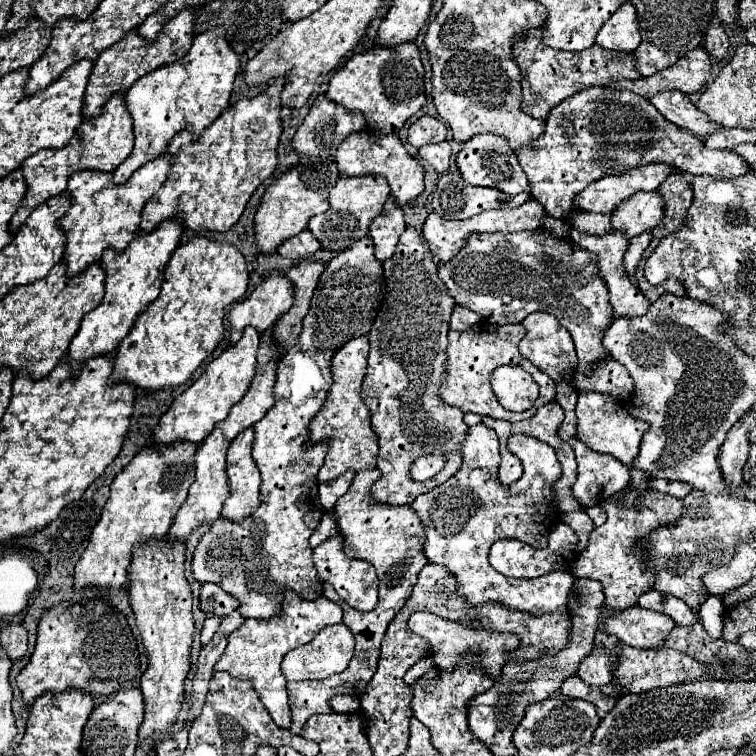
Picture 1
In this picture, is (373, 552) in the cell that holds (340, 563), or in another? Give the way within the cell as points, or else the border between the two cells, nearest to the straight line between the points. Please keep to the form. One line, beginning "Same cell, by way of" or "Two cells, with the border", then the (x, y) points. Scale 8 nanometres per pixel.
Two cells, with the border (372, 610), (377, 606), (378, 601), (377, 572), (366, 561), (353, 559), (345, 555), (343, 551), (343, 538), (340, 534)

